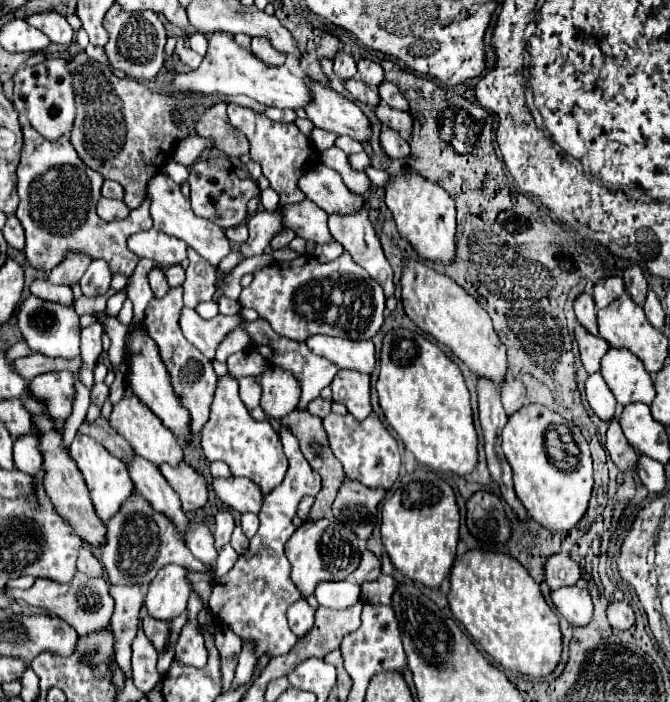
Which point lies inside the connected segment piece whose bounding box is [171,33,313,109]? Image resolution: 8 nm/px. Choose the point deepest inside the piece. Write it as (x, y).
(228, 69)

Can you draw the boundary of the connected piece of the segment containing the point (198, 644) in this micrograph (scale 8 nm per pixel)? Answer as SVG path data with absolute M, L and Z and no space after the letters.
M195 593L189 595L189 603L187 603L187 623L183 625L177 645L175 645L175 657L173 659L181 659L181 663L185 665L193 665L193 667L205 667L209 653L205 651L205 639L201 635L201 627L197 621L197 613L203 609L199 597Z

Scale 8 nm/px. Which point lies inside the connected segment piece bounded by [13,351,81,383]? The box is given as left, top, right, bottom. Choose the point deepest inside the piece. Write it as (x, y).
(35, 364)

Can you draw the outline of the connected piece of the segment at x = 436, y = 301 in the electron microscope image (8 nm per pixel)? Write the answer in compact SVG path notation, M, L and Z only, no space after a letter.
M407 261L403 265L401 287L405 313L421 331L433 335L441 345L447 345L477 377L489 379L497 385L505 381L509 369L505 345L495 333L485 309L471 295L467 295L463 287L453 283L453 279L435 273L419 261Z

